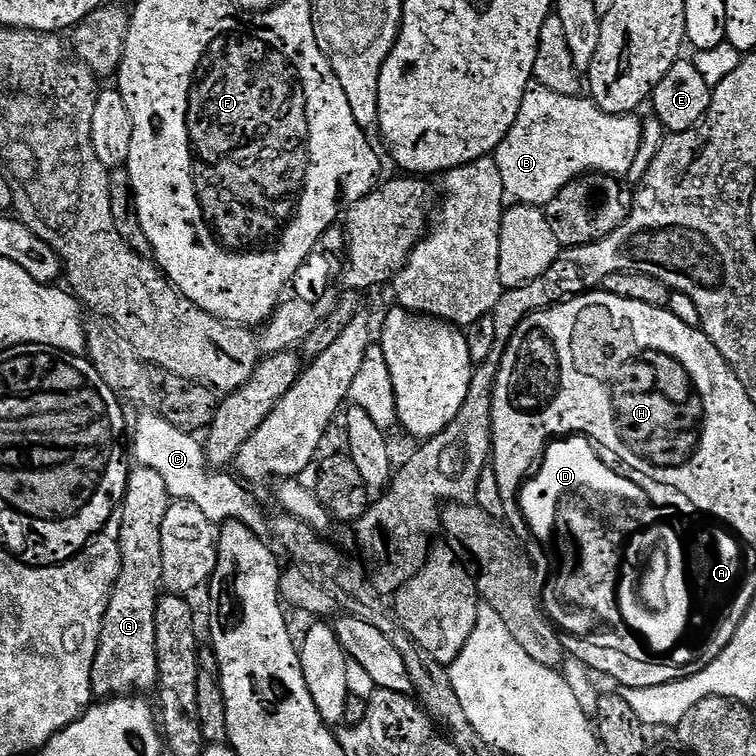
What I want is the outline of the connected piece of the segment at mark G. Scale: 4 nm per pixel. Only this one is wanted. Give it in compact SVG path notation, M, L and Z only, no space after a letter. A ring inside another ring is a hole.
M136 466L129 471L124 503L118 509L122 570L110 594L98 638L98 650L92 667L93 697L148 694L144 692L157 687L154 614L158 599L156 584L158 588L162 581L162 518L166 518L169 503L166 484L154 470Z

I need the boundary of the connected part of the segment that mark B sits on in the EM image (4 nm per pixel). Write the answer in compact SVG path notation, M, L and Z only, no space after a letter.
M539 86L529 87L522 98L518 118L514 118L514 126L510 126L506 138L496 147L494 153L505 201L513 205L547 206L556 197L558 190L562 190L562 186L589 172L602 172L606 176L617 178L627 177L628 171L634 166L634 158L638 158L644 133L643 123L639 119L636 121L636 118L632 114L606 114L588 98L554 94L554 90Z

